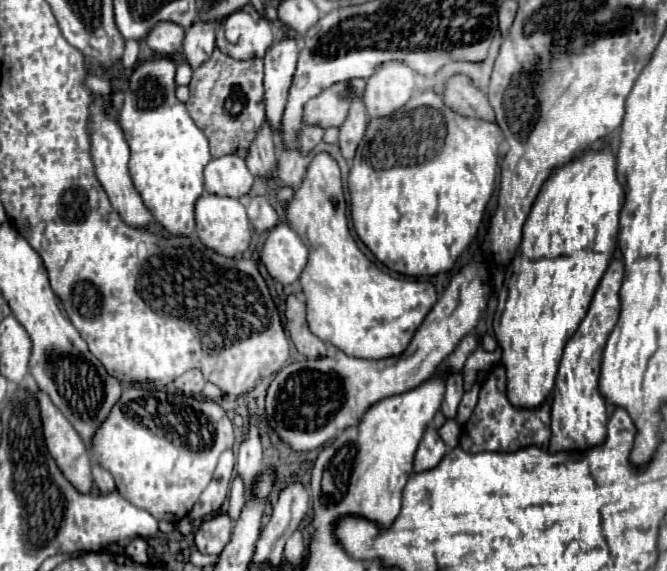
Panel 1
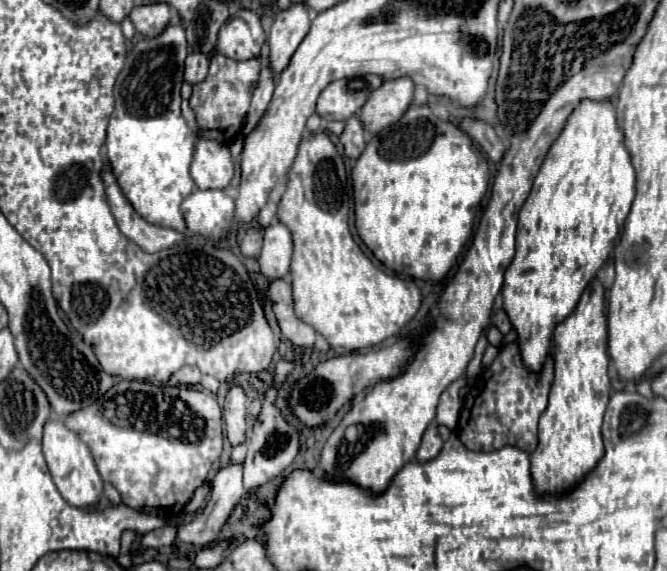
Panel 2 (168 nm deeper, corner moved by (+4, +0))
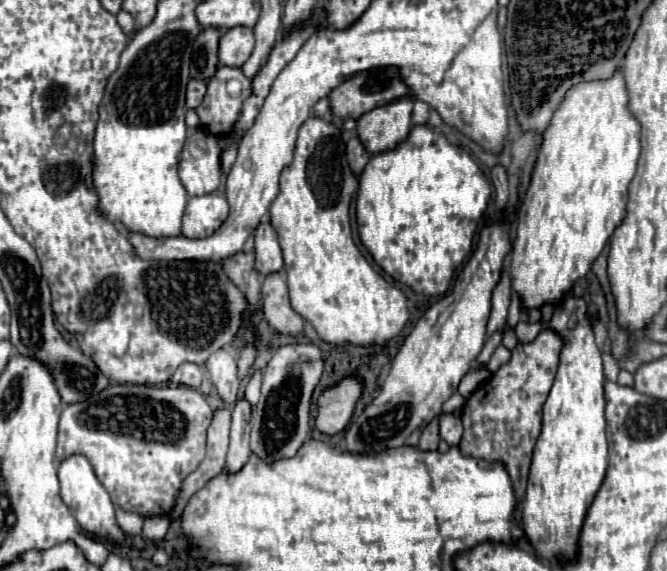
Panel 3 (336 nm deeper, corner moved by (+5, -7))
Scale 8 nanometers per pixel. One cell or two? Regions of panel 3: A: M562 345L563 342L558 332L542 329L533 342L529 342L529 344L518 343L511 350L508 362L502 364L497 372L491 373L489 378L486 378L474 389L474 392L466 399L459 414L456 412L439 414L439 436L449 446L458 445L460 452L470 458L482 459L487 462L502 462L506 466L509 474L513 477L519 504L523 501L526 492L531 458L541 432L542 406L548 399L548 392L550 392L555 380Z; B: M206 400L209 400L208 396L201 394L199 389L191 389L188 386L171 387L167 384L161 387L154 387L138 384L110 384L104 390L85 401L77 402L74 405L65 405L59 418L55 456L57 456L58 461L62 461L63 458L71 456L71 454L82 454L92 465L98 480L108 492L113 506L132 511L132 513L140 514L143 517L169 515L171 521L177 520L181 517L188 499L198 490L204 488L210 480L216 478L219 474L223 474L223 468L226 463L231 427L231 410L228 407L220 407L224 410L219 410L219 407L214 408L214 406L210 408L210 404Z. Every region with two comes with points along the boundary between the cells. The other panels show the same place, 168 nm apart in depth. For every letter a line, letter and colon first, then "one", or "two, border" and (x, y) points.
A: two, border (459, 413), (462, 434), (458, 445)
B: two, border (215, 408), (206, 432), (205, 456), (181, 484), (169, 514)

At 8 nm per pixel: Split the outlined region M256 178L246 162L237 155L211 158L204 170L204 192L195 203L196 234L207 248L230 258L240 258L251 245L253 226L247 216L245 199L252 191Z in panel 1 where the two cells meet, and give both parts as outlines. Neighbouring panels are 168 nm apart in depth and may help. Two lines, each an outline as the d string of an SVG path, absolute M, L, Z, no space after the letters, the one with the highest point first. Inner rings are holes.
M237 155L211 158L204 170L204 192L206 194L245 200L252 191L256 178L246 162Z
M204 194L195 203L196 234L207 248L230 258L240 258L247 253L251 245L253 226L246 210L247 203L231 197L220 197L215 194Z

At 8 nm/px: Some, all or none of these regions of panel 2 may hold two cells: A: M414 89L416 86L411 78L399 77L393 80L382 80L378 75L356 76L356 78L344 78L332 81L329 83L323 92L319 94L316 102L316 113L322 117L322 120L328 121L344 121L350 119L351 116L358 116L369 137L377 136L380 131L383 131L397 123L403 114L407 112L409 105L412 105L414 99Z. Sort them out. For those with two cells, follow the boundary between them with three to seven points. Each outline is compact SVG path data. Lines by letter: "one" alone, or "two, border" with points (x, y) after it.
A: two, border (382, 80), (368, 95), (357, 115)

